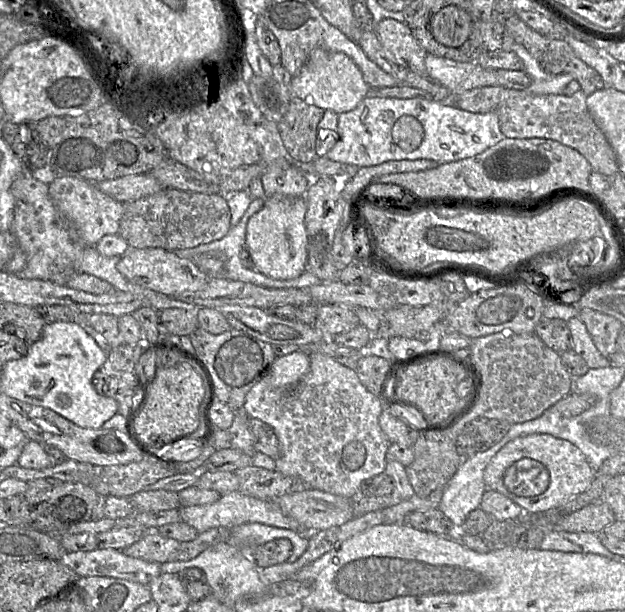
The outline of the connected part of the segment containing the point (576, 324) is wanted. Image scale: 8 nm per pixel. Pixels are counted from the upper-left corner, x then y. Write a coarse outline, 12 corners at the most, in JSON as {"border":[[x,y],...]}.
{"border":[[579,317],[567,321],[571,349],[590,369],[608,366]]}

